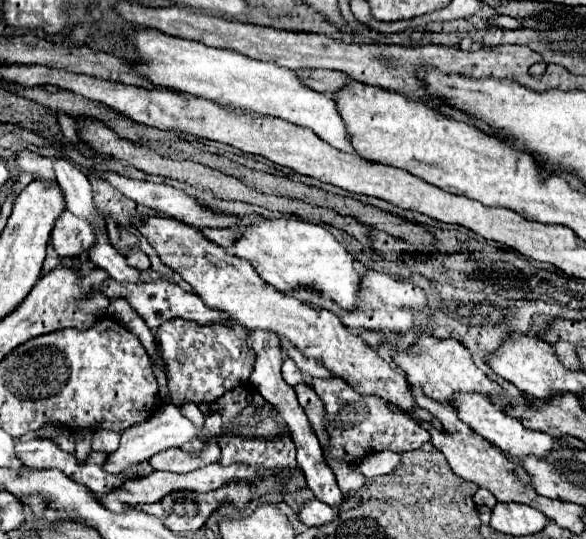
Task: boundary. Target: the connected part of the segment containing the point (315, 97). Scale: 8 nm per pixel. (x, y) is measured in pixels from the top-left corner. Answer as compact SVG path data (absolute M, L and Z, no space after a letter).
M137 28L131 34L131 42L137 46L141 56L141 60L137 62L137 72L147 74L153 84L201 96L233 110L273 116L303 128L311 128L333 148L355 152L347 134L347 126L343 124L339 110L335 110L333 96L307 88L293 70L287 70L273 62L251 60L235 50L217 50L193 40L167 36L153 28Z

